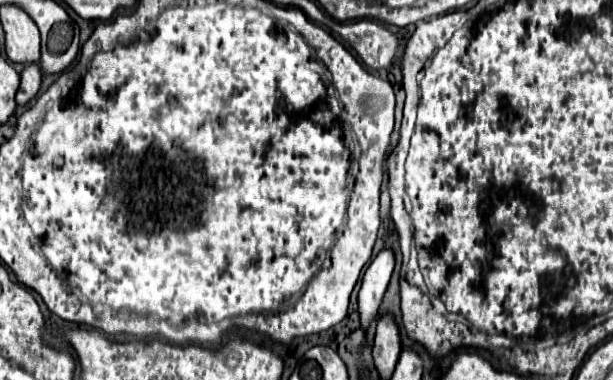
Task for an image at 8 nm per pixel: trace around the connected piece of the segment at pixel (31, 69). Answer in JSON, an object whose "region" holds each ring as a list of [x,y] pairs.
{"region":[[[30,63],[24,67],[24,71],[20,73],[20,89],[16,93],[16,103],[18,105],[26,105],[40,89],[40,81],[42,81],[42,73],[40,67],[36,63]]]}

